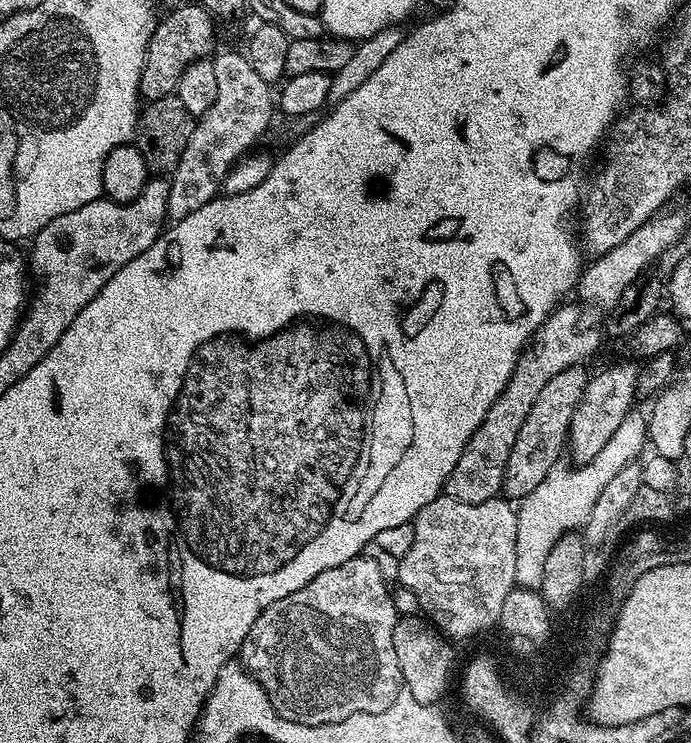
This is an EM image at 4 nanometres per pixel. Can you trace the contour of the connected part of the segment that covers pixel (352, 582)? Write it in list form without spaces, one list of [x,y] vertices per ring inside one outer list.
[[[361,554],[355,556],[350,562],[342,562],[342,566],[322,570],[322,574],[306,582],[302,590],[294,590],[294,594],[286,598],[278,598],[278,602],[271,604],[254,622],[250,634],[244,639],[244,645],[241,646],[238,656],[248,673],[263,684],[277,714],[284,720],[306,726],[322,726],[342,722],[342,718],[350,718],[354,714],[382,714],[382,710],[391,706],[394,698],[398,698],[398,694],[405,687],[398,654],[395,653],[394,648],[394,628],[397,619],[389,581],[382,578],[382,570],[378,570],[378,566],[367,554]]]

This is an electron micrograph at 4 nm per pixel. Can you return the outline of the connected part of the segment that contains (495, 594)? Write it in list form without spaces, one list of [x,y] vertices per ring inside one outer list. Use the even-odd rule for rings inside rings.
[[[441,494],[435,502],[427,504],[411,523],[414,526],[414,546],[410,546],[410,550],[400,557],[398,580],[403,587],[414,590],[420,612],[452,642],[468,640],[487,628],[495,629],[500,623],[506,594],[517,587],[514,570],[514,542],[518,538],[516,508],[504,498],[471,504]],[[488,528],[504,528],[504,548],[500,544],[493,548],[488,545]]]

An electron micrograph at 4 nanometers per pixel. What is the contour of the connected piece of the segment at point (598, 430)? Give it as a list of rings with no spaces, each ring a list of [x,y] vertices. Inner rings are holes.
[[[616,364],[613,368],[604,368],[597,376],[593,375],[588,381],[588,389],[582,394],[582,402],[574,410],[574,418],[570,422],[567,447],[572,452],[573,461],[583,462],[596,457],[602,446],[614,438],[614,430],[618,430],[622,418],[633,411],[637,403],[636,383],[638,382],[639,367],[632,364]]]

